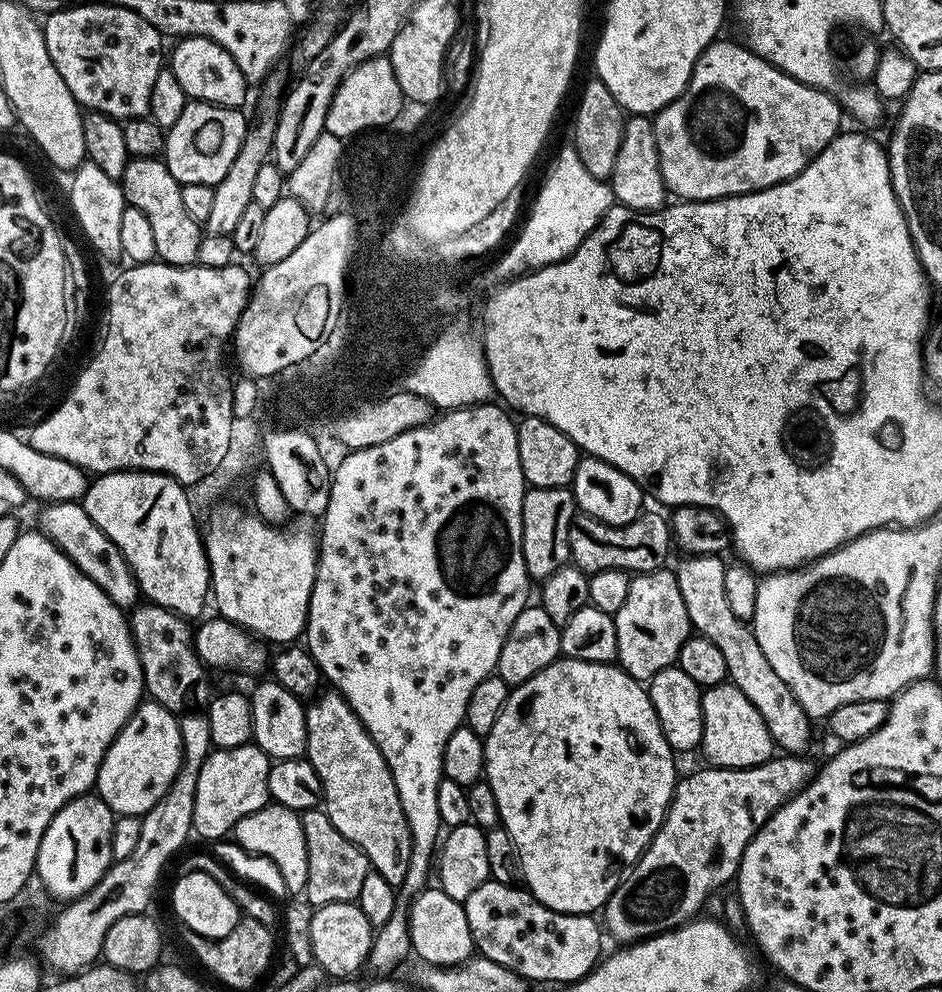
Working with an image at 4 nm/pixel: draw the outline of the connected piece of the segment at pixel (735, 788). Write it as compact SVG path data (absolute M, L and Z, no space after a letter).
M780 754L753 768L703 766L685 780L677 779L662 826L604 903L602 924L607 935L627 946L693 919L708 895L735 877L753 834L816 775L817 765L804 758Z

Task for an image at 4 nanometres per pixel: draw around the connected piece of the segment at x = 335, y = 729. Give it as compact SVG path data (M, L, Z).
M335 690L327 691L321 691L306 708L308 731L306 759L312 763L322 782L324 791L322 807L328 813L330 822L334 822L336 829L362 850L374 871L382 874L386 882L398 886L406 878L406 869L410 867L412 839L406 814L402 810L402 802L398 798L398 790L394 786L394 778L390 774L390 766L386 766L386 758L382 758L378 746L370 738L370 734L364 729L362 722L344 697Z

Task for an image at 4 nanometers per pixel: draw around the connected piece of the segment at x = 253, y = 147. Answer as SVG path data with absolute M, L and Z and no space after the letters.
M279 70L269 72L262 81L262 87L264 87L264 94L258 102L260 110L258 122L244 135L243 144L238 154L235 155L230 170L226 172L226 178L214 186L213 209L210 210L210 216L204 225L204 232L207 236L232 235L235 226L238 226L239 219L242 218L243 211L252 204L255 175L258 174L260 166L267 163L271 157L276 119L280 117L280 106L286 95L283 74Z

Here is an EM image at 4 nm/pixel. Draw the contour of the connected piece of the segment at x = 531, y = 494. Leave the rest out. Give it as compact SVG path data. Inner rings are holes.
M567 487L533 488L524 493L522 506L522 554L526 570L533 581L543 582L569 563L568 531L572 517L577 515L576 500Z

